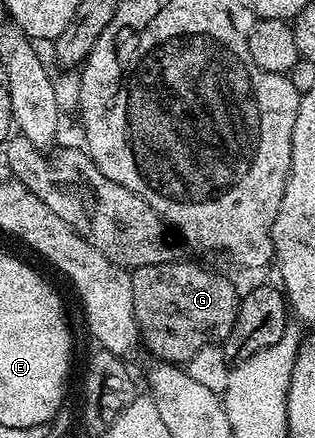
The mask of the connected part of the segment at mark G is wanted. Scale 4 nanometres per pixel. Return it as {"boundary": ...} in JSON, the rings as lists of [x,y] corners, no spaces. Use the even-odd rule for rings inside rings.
{"boundary":[[[175,258],[167,264],[140,266],[130,272],[130,281],[134,321],[138,323],[140,344],[155,356],[155,361],[185,365],[201,347],[225,341],[236,322],[240,292],[234,289],[234,284],[228,277],[221,276],[218,272],[209,272],[198,264],[189,264],[186,260]]]}

